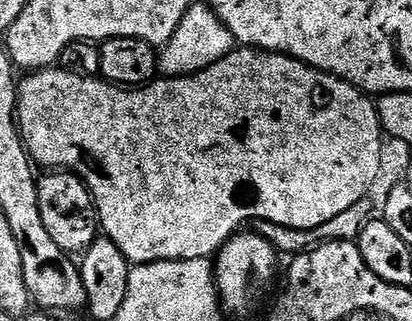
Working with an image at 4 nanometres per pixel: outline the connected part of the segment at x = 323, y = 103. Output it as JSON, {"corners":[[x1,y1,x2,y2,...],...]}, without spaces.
{"corners":[[246,46,234,49,226,57,214,61,214,65,193,75,180,75,176,79,160,77,135,89,117,87,103,77,70,73,59,65,46,67,42,71,25,74,19,80,16,113,20,135,24,138,33,164,40,166,41,163,44,169,71,169,83,179,96,202,99,230,110,241,114,241,118,249,122,249,132,265,212,259,243,228,240,227,243,223,251,224,257,220,296,230,318,229,369,194,368,190,375,185,380,175,380,162,384,159,386,144,377,104,365,92,336,75,319,71,289,55,279,55,277,51,258,51]]}

